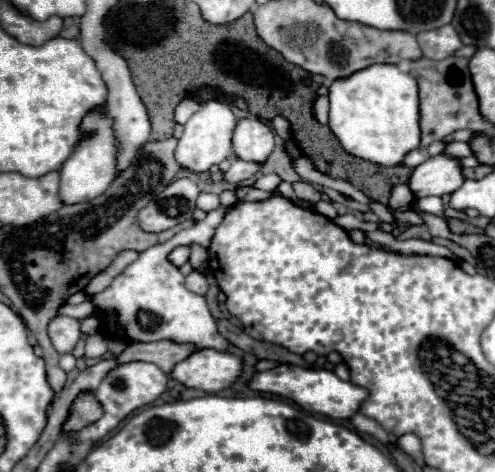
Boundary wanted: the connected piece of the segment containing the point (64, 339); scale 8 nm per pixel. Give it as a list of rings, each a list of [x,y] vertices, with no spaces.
[[[59,314],[57,320],[49,322],[49,338],[59,354],[67,354],[81,338],[81,322]]]

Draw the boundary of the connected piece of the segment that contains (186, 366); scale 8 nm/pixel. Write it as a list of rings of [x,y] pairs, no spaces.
[[[203,348],[173,368],[171,376],[181,384],[205,392],[219,392],[235,384],[241,376],[243,360],[229,352]]]

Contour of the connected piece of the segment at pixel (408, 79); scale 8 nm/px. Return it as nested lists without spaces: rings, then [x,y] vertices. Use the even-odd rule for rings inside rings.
[[[373,64],[361,72],[349,76],[349,80],[335,80],[329,88],[329,128],[351,156],[375,162],[379,166],[399,166],[411,150],[419,148],[421,128],[419,128],[419,98],[417,98],[417,80],[411,74],[401,72],[393,64]]]

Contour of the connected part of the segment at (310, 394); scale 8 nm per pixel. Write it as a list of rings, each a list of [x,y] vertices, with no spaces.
[[[281,364],[273,370],[255,374],[255,378],[251,380],[251,390],[271,392],[271,394],[289,398],[297,402],[303,410],[313,412],[313,414],[323,414],[333,420],[349,420],[355,412],[359,412],[361,402],[365,402],[365,398],[369,396],[369,390],[353,382],[337,378],[335,372],[331,370],[307,370],[307,368],[299,368],[291,364]]]

